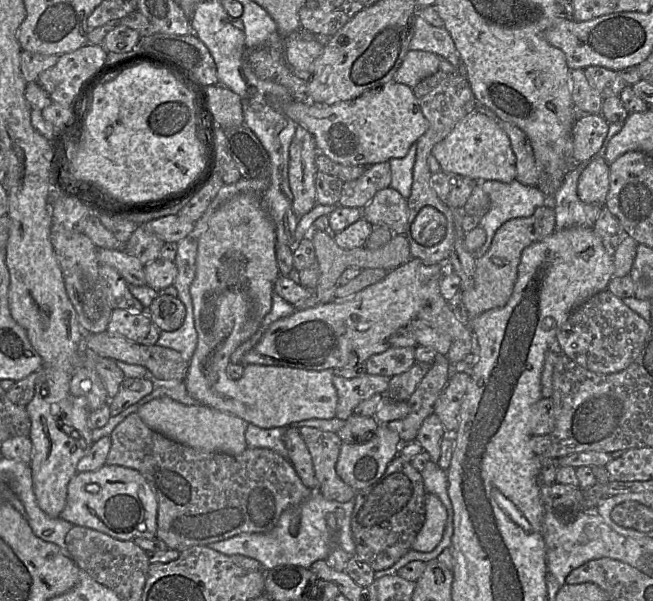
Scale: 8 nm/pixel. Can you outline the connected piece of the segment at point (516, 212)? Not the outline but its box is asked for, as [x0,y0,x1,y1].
[472,179,545,258]

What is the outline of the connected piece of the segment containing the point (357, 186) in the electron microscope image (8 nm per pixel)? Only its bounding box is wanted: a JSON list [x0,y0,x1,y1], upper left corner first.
[338,162,390,209]

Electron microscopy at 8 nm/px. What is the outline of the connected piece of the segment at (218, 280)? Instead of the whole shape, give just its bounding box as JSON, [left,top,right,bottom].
[184,194,338,429]

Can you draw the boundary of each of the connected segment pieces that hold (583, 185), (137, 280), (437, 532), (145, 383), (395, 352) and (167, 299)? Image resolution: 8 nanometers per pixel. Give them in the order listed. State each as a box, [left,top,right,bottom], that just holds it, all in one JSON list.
[[577,155,609,205],[97,249,146,285],[411,494,447,552],[109,377,155,416],[365,347,415,377],[147,295,186,331]]

